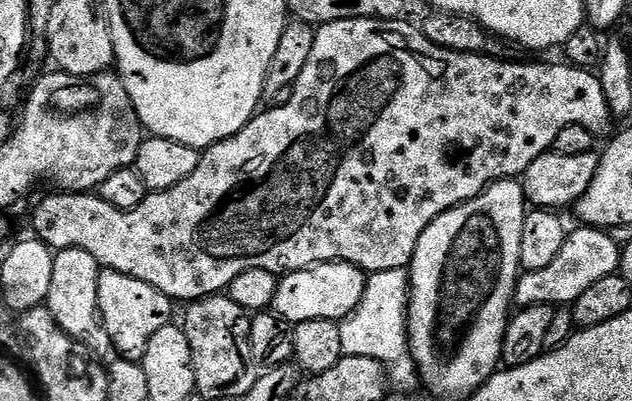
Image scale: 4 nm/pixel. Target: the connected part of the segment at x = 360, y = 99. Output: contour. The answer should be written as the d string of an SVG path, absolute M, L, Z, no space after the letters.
M372 17L356 18L355 20L346 21L332 21L330 24L321 25L314 33L314 45L312 46L312 54L308 58L308 66L304 66L304 70L300 74L300 78L294 83L295 97L288 105L270 106L270 109L259 111L251 118L250 122L244 126L244 130L240 130L236 135L228 137L227 140L222 140L219 144L213 144L212 147L205 149L201 153L196 170L192 174L188 174L188 178L184 178L184 182L180 182L176 186L172 186L163 192L151 192L150 195L144 198L144 202L138 208L134 208L131 212L120 210L116 206L112 206L108 202L104 202L101 196L97 194L87 194L84 192L72 192L69 190L59 191L59 196L48 196L38 206L34 212L34 228L37 239L45 241L49 244L51 249L61 250L64 248L80 248L88 250L99 262L102 268L111 268L120 274L128 274L132 278L140 278L144 282L148 282L152 286L156 286L156 290L160 290L171 300L175 302L193 302L202 300L205 296L212 296L221 293L223 290L229 289L230 284L236 278L240 278L240 274L244 274L244 270L252 270L253 268L263 268L275 274L285 274L288 272L299 272L305 268L310 268L313 264L332 264L336 260L342 260L346 264L354 264L357 268L361 268L363 272L369 274L372 272L383 272L384 270L396 270L397 268L406 268L410 261L414 258L414 251L416 250L420 238L424 234L424 230L428 230L428 226L440 214L444 214L448 210L452 210L458 204L464 204L466 201L476 198L480 193L486 191L495 180L512 180L520 178L528 170L528 166L532 166L532 162L536 162L536 158L540 158L540 154L551 151L556 142L556 138L560 134L560 130L564 130L564 126L584 126L595 138L602 138L602 136L609 137L610 123L612 117L610 114L610 107L608 106L608 98L604 96L602 83L599 82L597 75L593 71L585 68L576 68L569 63L561 62L562 64L510 64L509 59L495 60L492 56L473 56L472 54L460 54L452 50L444 50L440 46L436 46L432 42L428 42L428 38L424 38L422 29L415 28L409 19L401 18L399 20L379 20Z

